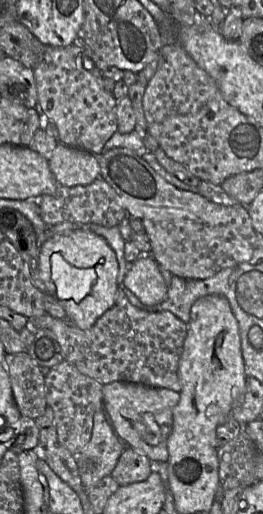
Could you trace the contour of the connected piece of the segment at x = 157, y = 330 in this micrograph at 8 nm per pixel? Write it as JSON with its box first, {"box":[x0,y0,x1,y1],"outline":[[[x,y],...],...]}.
{"box":[30,285,188,392],"outline":[[[123,285],[122,290],[118,288],[116,293],[116,299],[114,305],[108,309],[97,321],[96,323],[89,329],[83,330],[78,328],[68,319],[57,319],[51,316],[48,313],[45,313],[41,316],[37,316],[30,319],[33,327],[38,329],[46,329],[51,331],[55,337],[57,338],[64,355],[64,359],[73,364],[82,374],[87,375],[101,383],[102,385],[114,382],[114,381],[122,381],[122,382],[130,382],[143,384],[150,387],[158,387],[158,388],[168,388],[173,391],[179,392],[182,389],[180,378],[179,378],[179,359],[181,357],[183,351],[183,344],[188,332],[188,324],[180,320],[176,315],[174,315],[170,311],[162,311],[162,312],[148,312],[141,310],[130,303],[123,290],[125,286]]]}

